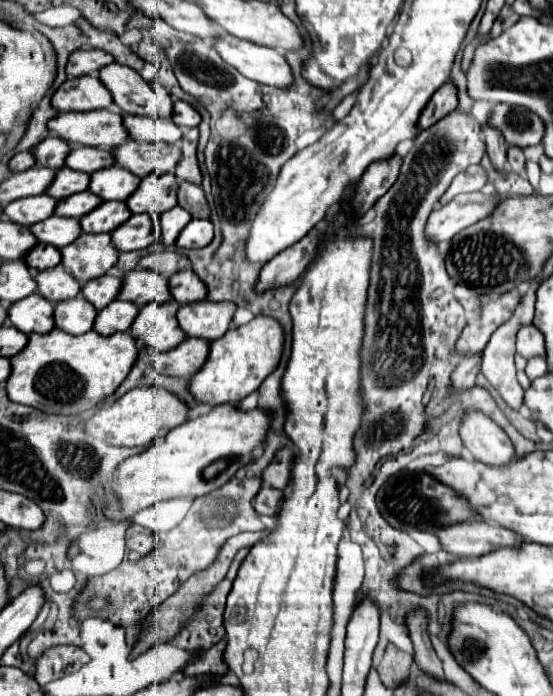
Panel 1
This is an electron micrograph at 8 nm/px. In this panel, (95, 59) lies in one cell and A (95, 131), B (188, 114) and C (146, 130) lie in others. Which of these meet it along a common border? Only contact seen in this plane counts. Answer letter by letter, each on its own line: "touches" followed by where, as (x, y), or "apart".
A: apart
B: apart
C: apart

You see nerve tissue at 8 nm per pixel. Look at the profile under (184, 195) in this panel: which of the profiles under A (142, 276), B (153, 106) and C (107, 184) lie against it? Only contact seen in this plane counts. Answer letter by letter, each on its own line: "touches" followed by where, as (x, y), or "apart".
A: apart
B: apart
C: apart

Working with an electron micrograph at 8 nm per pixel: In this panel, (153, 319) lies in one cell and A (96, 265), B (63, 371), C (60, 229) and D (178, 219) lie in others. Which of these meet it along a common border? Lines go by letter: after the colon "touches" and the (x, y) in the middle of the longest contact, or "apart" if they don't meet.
A: apart
B: touches (133, 337)
C: apart
D: apart

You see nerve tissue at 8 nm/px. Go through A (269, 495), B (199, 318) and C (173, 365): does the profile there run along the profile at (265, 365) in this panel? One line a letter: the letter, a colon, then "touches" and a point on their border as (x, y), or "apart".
A: apart
B: touches (219, 336)
C: touches (203, 362)

